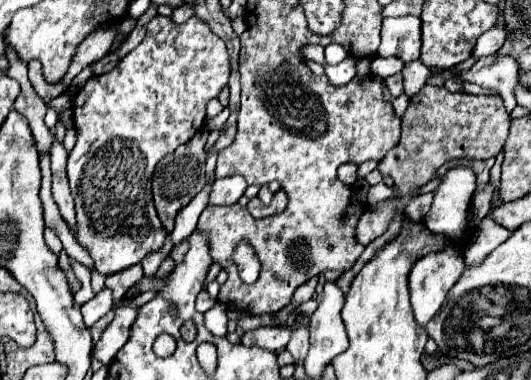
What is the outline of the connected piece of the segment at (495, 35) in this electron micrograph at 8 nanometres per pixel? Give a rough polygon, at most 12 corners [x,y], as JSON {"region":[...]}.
{"region":[[505,27],[485,31],[473,47],[473,57],[493,55],[507,37]]}

